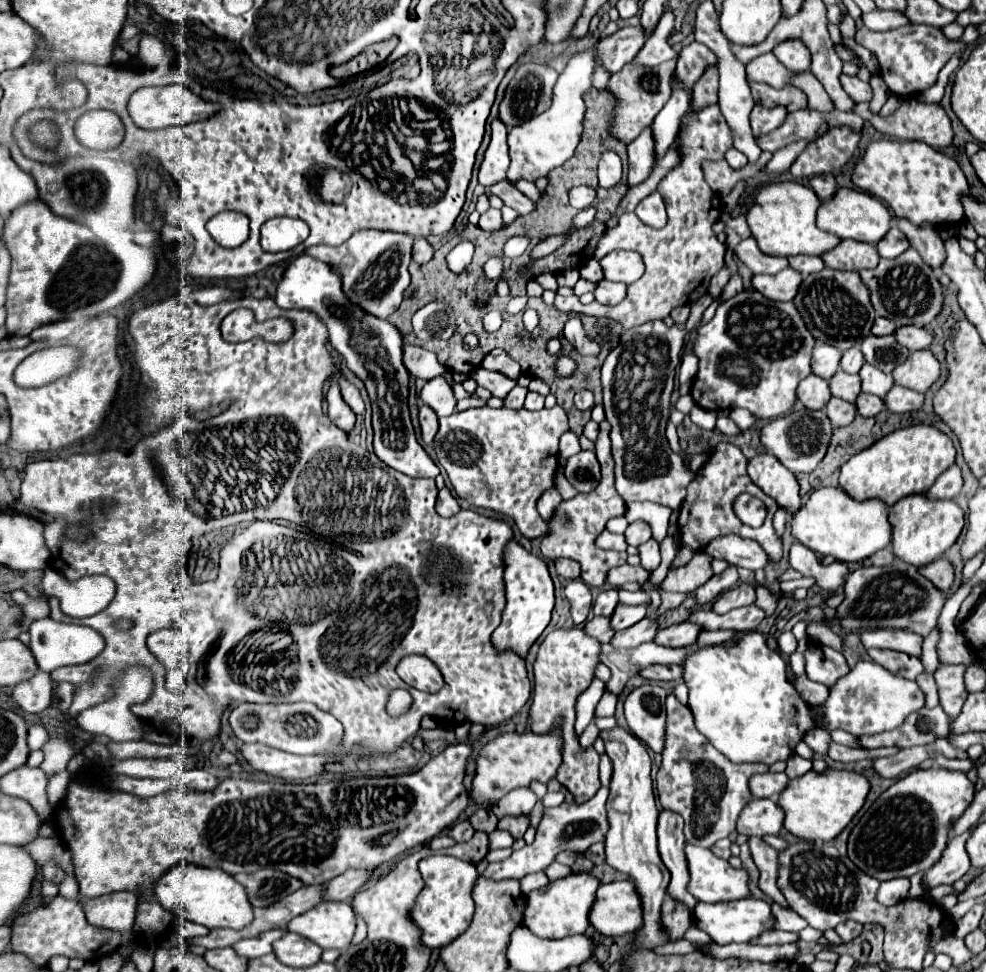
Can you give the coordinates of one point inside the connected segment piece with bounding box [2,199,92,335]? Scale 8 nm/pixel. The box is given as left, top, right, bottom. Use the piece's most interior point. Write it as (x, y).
(40, 242)

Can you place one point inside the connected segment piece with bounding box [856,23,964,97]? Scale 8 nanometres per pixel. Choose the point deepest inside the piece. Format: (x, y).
(910, 57)

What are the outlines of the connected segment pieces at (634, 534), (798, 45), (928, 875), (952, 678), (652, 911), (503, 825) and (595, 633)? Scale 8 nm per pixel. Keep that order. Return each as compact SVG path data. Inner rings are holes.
M636 521L636 523L630 523L628 529L626 529L626 543L632 545L632 547L638 547L642 543L646 543L650 537L652 537L652 531L650 531L650 525L644 523L644 521Z
M784 41L774 47L774 55L782 61L790 71L808 71L810 69L810 53L802 41Z
M970 831L954 837L948 843L942 859L922 875L922 883L926 889L934 889L934 887L944 885L944 883L952 885L970 869L970 857L964 849L964 843L968 837L970 837Z
M940 665L938 671L934 673L934 679L938 685L940 707L944 709L944 713L948 713L950 723L956 721L966 699L966 687L962 679L966 669L967 665Z
M606 729L600 731L600 739L604 741L606 755L612 761L614 775L610 783L610 797L606 803L608 811L608 837L604 841L606 847L606 863L616 871L626 873L634 883L636 891L642 897L644 907L644 925L640 929L642 935L636 937L634 949L654 949L658 945L668 943L668 935L662 929L660 921L660 905L666 897L668 887L668 869L664 867L658 847L656 847L656 821L658 821L658 807L654 801L654 789L650 779L652 759L644 747L644 743L626 729Z
M504 815L504 817L498 821L496 829L510 831L510 835L512 835L514 839L520 839L520 837L524 835L524 831L526 831L528 825L530 825L530 821L528 821L526 815L516 815L516 817L512 817L512 815Z
M594 617L592 621L586 621L584 631L586 631L590 637L598 639L600 643L608 643L608 641L612 639L612 635L614 635L608 617Z

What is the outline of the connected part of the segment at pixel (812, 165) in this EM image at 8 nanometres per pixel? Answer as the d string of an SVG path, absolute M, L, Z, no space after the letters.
M846 125L832 127L824 137L818 137L808 145L808 149L790 167L790 173L796 179L820 173L838 173L854 157L860 139L862 133L856 133Z

